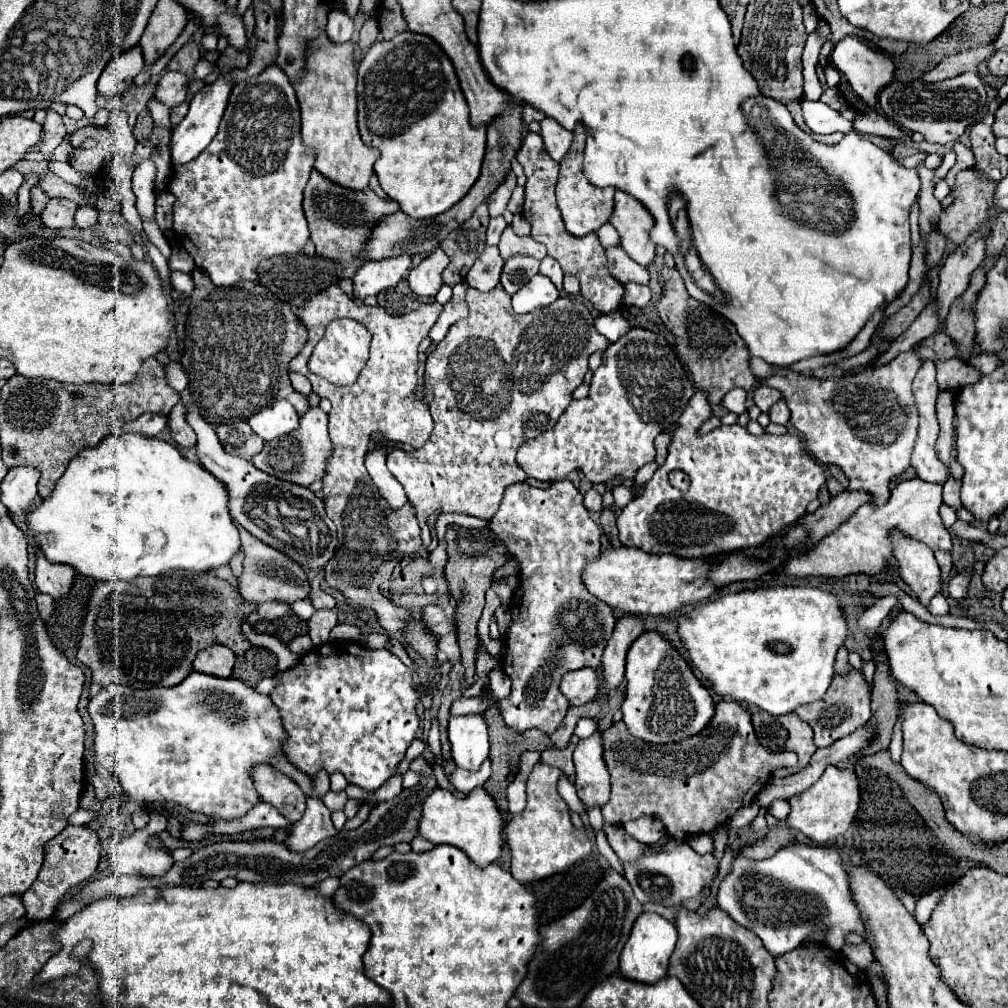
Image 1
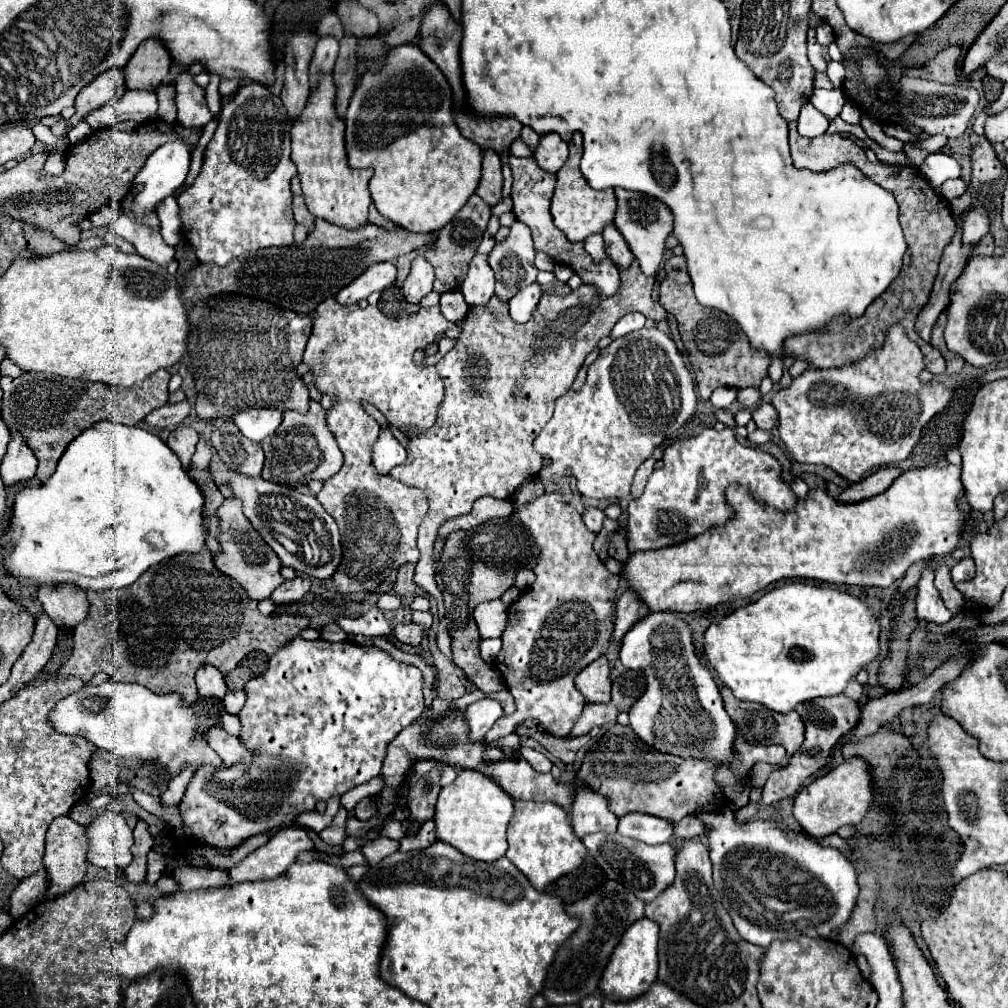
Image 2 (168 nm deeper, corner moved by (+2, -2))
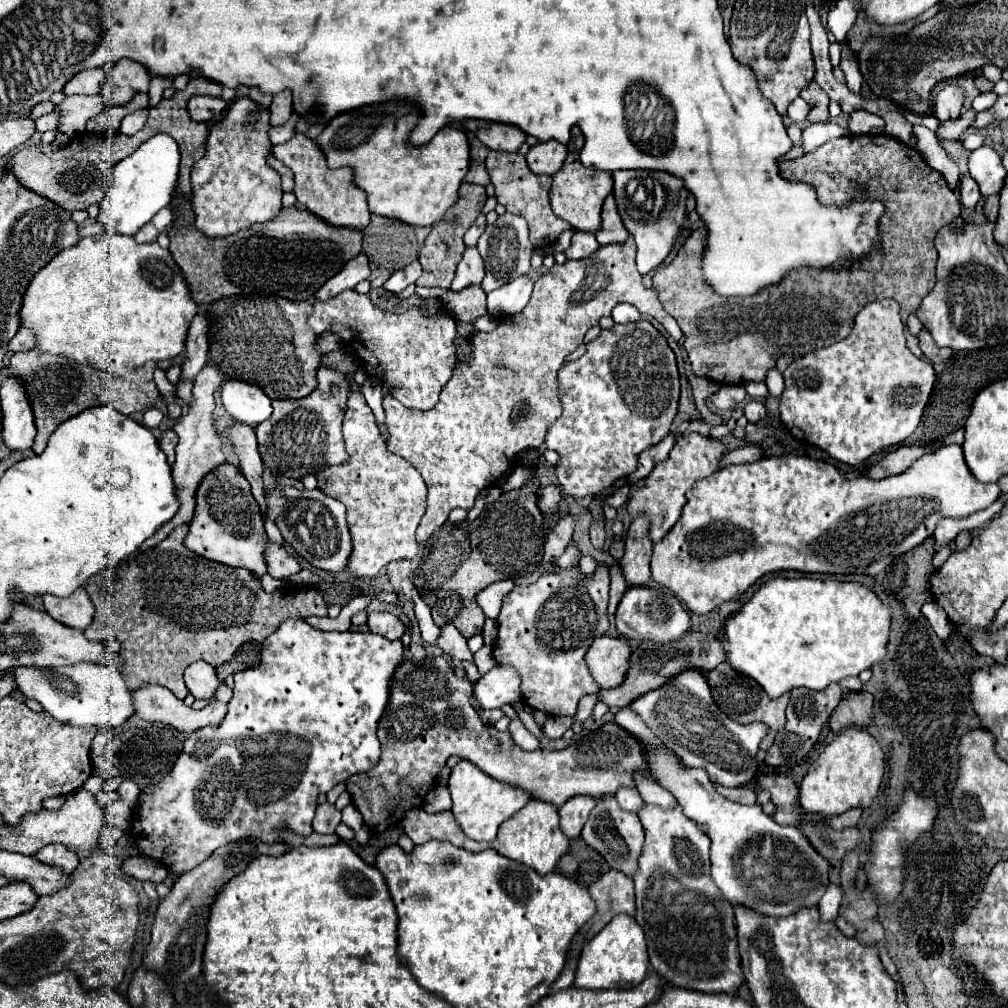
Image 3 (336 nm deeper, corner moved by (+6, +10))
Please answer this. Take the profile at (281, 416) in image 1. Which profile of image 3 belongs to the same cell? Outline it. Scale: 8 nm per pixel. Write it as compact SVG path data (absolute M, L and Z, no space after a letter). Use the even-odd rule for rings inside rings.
M227 379L221 387L225 411L245 425L259 425L271 415L271 399L261 387L241 379Z

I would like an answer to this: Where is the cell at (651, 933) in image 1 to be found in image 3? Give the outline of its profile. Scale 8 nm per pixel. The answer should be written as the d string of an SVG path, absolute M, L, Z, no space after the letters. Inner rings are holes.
M617 915L591 943L585 943L575 969L573 985L579 989L631 989L639 985L649 971L649 957L643 929L629 915Z

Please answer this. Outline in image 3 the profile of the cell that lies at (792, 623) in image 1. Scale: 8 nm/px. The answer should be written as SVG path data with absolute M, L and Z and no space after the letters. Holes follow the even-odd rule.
M775 577L771 581L767 581L753 597L749 603L743 605L743 609L739 613L735 613L733 617L727 619L725 629L723 629L723 637L721 643L725 647L727 653L727 661L731 663L733 669L737 669L743 675L751 675L771 699L781 697L783 693L791 691L793 687L809 687L809 689L825 689L831 683L839 683L841 679L849 677L849 675L859 675L863 669L871 669L873 665L879 665L885 659L887 653L887 641L889 641L889 633L891 633L891 609L863 583L857 581L837 581L837 579L811 579L811 577L797 577L797 579L783 579L783 577Z

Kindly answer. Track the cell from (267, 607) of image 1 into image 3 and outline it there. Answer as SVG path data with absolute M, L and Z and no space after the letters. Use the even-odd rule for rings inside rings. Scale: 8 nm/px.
M269 541L265 547L265 559L267 559L267 573L275 579L285 579L301 571L301 565L297 563L295 557L289 555L285 545L277 545Z

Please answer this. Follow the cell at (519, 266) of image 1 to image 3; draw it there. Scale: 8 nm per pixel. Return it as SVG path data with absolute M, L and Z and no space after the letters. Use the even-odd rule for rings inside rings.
M505 213L493 225L487 225L483 235L479 237L477 249L479 249L479 255L485 263L485 279L483 279L483 285L481 285L481 289L485 293L489 293L489 291L493 291L501 285L507 285L521 275L527 275L529 269L531 269L529 259L531 259L531 253L533 253L533 245L529 241L527 221L519 215Z

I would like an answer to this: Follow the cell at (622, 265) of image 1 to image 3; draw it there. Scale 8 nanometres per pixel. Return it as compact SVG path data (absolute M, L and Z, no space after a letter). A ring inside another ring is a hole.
M613 193L603 203L601 219L603 219L601 229L595 233L595 239L599 241L599 245L623 243L629 237L627 229L623 227L623 221L621 221L619 213L617 213L617 205L615 205L615 199L613 199Z

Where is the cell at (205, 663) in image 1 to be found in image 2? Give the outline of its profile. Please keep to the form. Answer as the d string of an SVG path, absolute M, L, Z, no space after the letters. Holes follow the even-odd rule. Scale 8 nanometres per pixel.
M205 663L203 667L199 667L199 671L195 673L195 681L197 681L199 697L203 699L223 699L227 693L225 677L215 665Z

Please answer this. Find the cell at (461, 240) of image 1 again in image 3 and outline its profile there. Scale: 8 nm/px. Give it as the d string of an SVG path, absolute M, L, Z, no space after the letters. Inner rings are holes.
M461 183L459 187L459 201L445 213L445 217L433 225L429 237L425 239L425 245L419 253L419 263L423 267L423 275L417 279L415 285L421 287L439 287L439 289L449 289L453 275L455 275L455 267L459 263L459 259L463 257L465 251L465 243L463 243L463 233L471 227L471 223L475 221L475 217L481 213L483 205L485 205L485 187L481 185L471 185L471 183Z

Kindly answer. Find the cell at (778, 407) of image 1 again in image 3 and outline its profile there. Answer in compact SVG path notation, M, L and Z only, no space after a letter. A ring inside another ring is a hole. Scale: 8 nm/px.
M749 401L743 411L745 411L745 417L749 419L749 423L757 423L765 417L765 405L759 401Z

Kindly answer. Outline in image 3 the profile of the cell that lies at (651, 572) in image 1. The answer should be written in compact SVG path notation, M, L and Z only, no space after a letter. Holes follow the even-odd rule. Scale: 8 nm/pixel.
M943 445L933 453L923 455L921 459L917 459L913 463L911 469L907 469L901 475L895 477L885 477L885 479L867 479L867 477L857 477L857 479L843 479L839 475L839 471L825 463L825 461L817 461L805 455L779 455L779 457L761 457L755 463L745 463L745 465L731 465L725 467L721 471L715 471L713 475L709 475L707 479L699 479L695 483L695 487L691 487L691 491L687 491L687 503L683 507L681 519L675 523L675 527L665 535L665 539L661 543L655 543L653 549L653 557L651 557L651 575L659 585L669 587L683 603L687 603L687 607L697 613L697 615L705 615L709 611L713 611L715 607L719 607L725 601L737 599L739 595L743 595L759 577L773 573L773 571L785 571L785 569L793 569L793 571L801 571L801 573L841 573L841 575L853 575L853 573L863 573L863 575L877 575L883 569L887 569L891 565L893 557L899 557L907 551L911 551L913 547L917 547L919 543L923 543L927 537L933 535L937 521L941 521L941 517L967 517L975 511L987 509L997 497L1001 495L997 483L975 483L973 475L969 473L969 467L963 459L963 449L961 445Z

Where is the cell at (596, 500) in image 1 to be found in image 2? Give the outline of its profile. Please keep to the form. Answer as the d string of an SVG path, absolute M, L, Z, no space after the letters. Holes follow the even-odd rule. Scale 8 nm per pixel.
M587 507L585 513L583 513L583 523L587 525L589 531L599 533L601 527L603 527L603 517L605 517L605 513L603 513L601 509L597 509L597 507Z

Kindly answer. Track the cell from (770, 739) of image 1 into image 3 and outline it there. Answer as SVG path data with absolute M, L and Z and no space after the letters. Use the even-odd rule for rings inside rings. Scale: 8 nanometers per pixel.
M727 661L721 663L719 667L715 667L713 671L705 673L705 677L707 677L707 683L711 687L713 701L735 723L749 725L749 723L759 721L759 723L765 723L769 727L769 731L773 731L773 735L783 729L783 725L785 725L785 707L789 703L789 693L781 695L779 699L769 699L767 693L763 691L763 687L759 687L759 683L755 683L755 679L751 679L747 675L739 675Z

